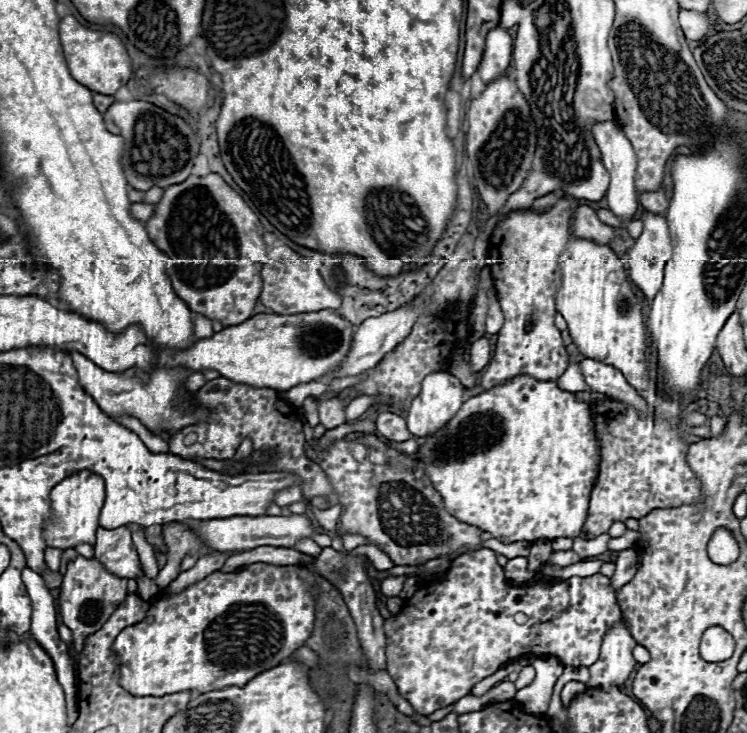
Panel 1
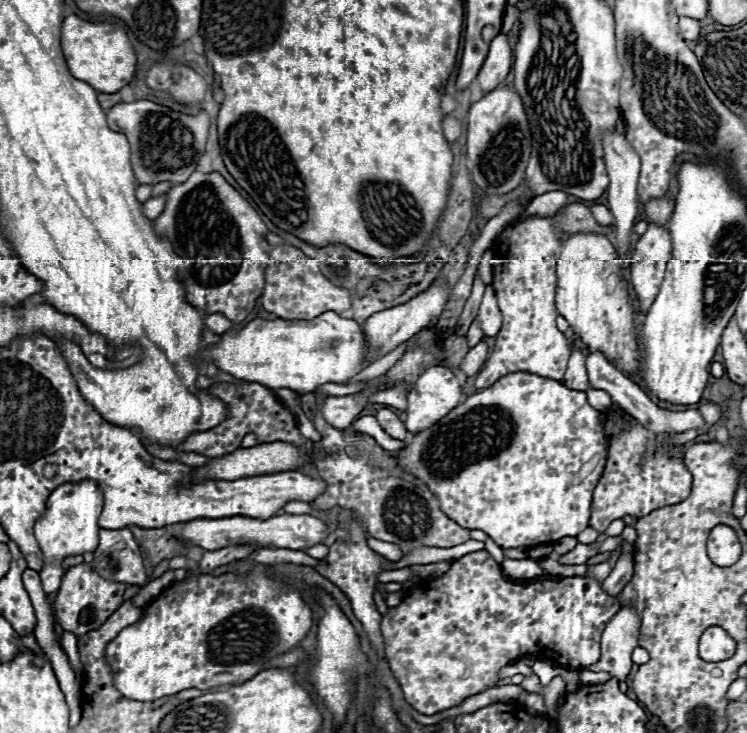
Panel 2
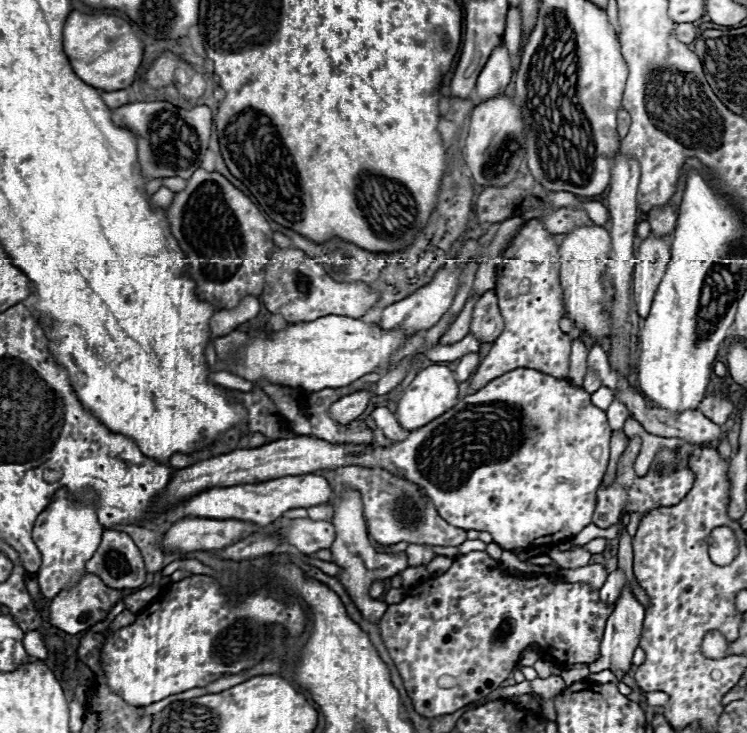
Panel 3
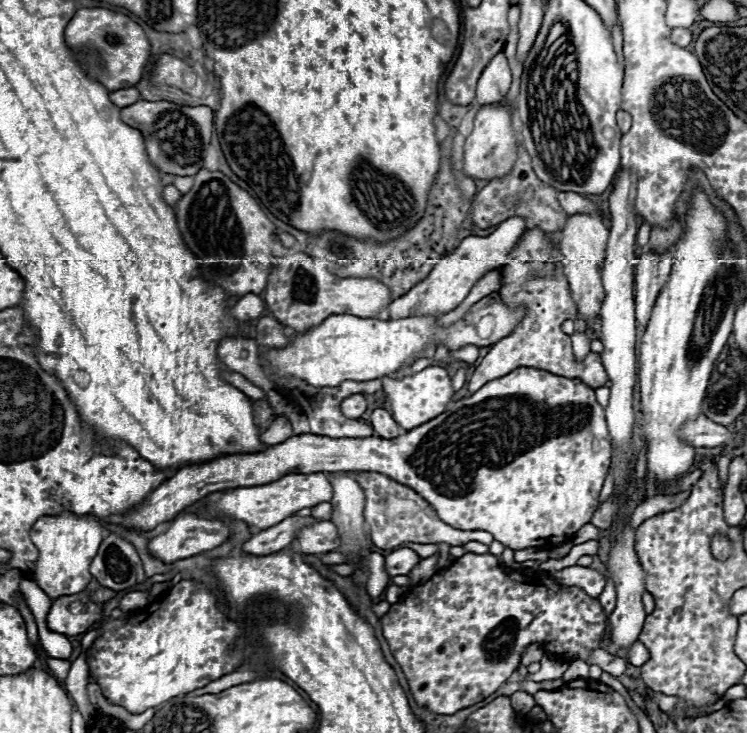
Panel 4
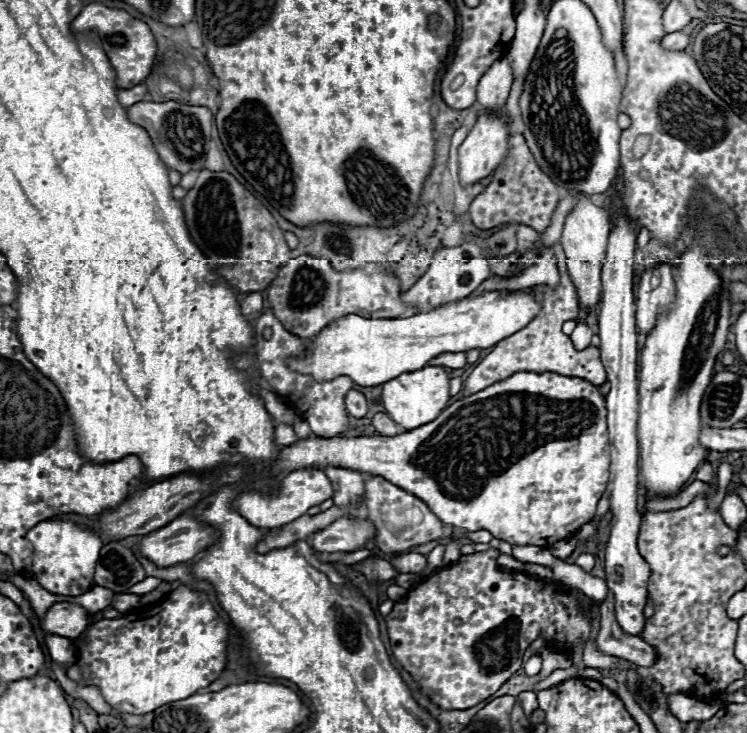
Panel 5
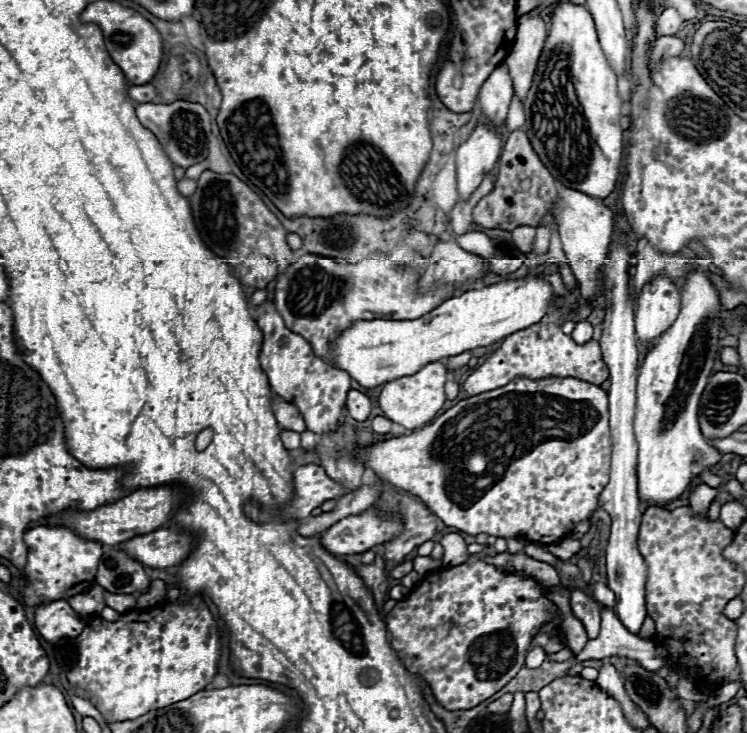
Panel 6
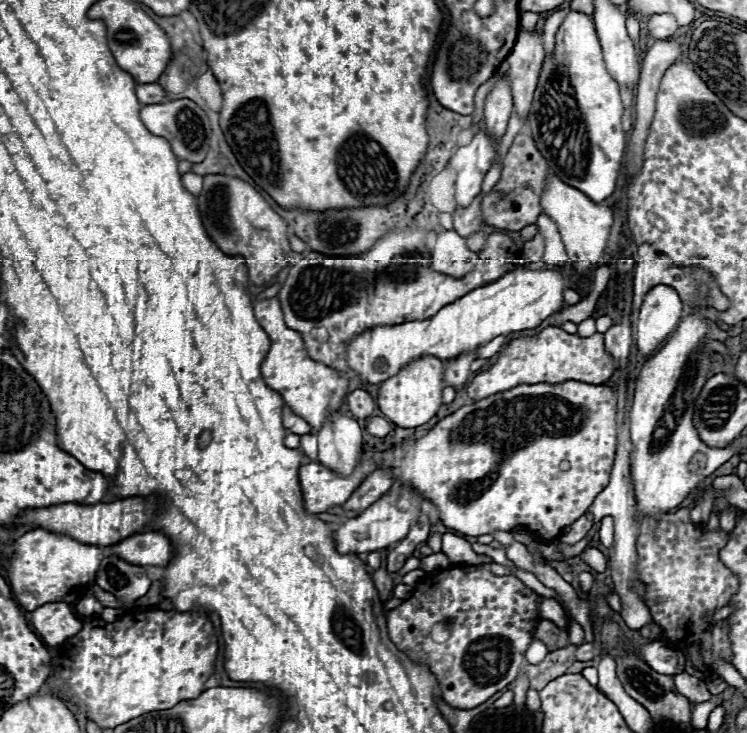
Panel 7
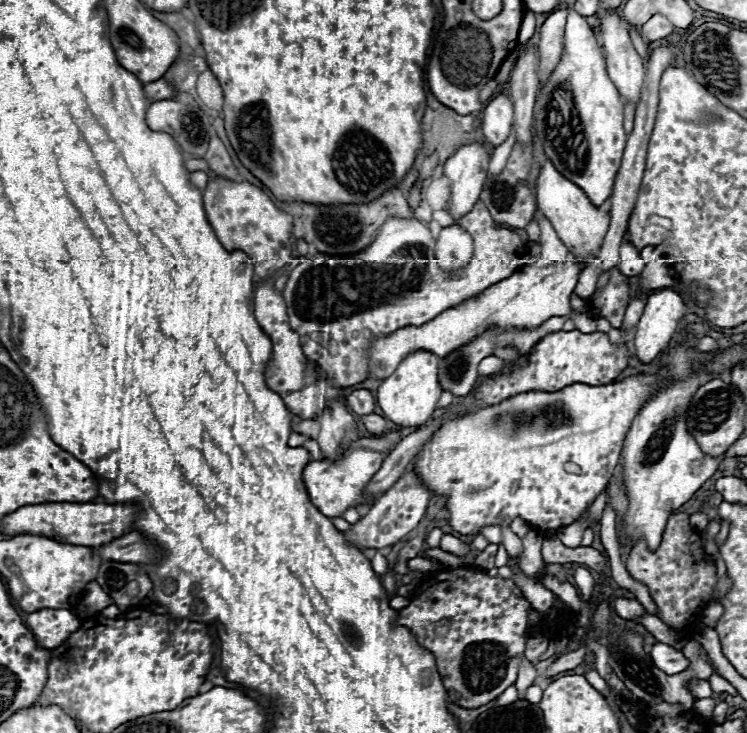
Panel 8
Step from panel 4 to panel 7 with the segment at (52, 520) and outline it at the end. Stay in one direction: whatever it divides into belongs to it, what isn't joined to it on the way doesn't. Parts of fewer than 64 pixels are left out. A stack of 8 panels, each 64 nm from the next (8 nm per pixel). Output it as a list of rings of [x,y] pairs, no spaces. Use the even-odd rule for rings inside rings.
[[[42,528],[30,530],[14,542],[14,554],[4,558],[2,568],[10,580],[12,592],[28,612],[50,602],[76,602],[94,582],[102,558],[102,548],[82,544],[66,534],[54,534]]]

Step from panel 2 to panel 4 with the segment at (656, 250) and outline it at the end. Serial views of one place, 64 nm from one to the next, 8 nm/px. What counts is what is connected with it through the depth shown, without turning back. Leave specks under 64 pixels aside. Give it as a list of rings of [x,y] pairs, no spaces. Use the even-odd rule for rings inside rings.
[[[646,252],[636,262],[634,300],[636,300],[636,318],[642,326],[648,324],[656,296],[660,294],[670,274],[670,266],[672,266],[672,254],[660,254],[660,252]]]

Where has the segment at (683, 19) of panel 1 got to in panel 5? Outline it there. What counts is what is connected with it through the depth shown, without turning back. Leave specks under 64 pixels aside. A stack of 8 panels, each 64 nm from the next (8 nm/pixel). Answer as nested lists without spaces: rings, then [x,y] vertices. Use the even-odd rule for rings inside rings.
[[[682,30],[672,32],[672,34],[666,34],[662,38],[662,46],[668,48],[668,50],[684,50],[688,46],[688,42],[690,42],[690,36],[684,34]]]

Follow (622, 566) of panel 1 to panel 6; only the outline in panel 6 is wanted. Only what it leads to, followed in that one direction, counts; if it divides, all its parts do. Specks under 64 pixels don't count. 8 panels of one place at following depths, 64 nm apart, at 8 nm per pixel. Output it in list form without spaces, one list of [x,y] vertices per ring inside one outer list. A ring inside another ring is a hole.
[[[604,606],[600,634],[596,640],[588,640],[586,648],[578,654],[578,660],[602,660],[610,656],[636,660],[650,672],[656,672],[664,666],[664,662],[668,662],[668,654],[664,654],[664,650],[660,650],[656,642],[630,634],[616,618],[616,612],[610,606]]]

